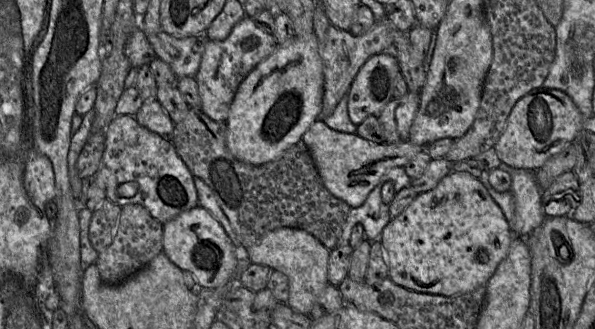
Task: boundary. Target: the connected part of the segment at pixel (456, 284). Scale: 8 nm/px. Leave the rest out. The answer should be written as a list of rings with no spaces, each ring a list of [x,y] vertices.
[[[451,171],[433,189],[418,194],[400,215],[391,218],[380,235],[380,243],[393,282],[420,293],[456,296],[486,284],[514,238],[501,208],[481,180],[467,172]]]

